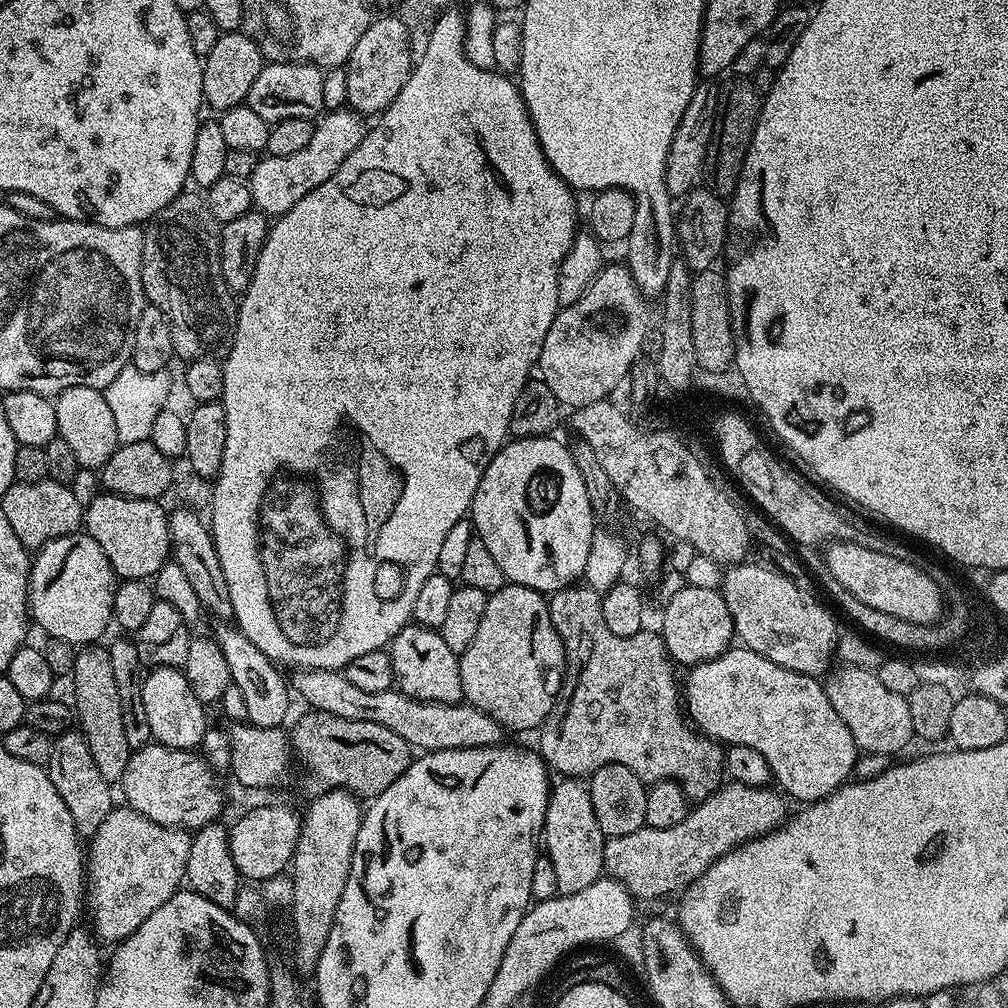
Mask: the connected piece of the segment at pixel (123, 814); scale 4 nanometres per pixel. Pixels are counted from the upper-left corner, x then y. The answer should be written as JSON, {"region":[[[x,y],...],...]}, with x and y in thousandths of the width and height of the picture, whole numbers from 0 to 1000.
{"region":[[[126,800],[112,801],[111,806],[105,812],[105,815],[101,815],[101,819],[97,819],[97,823],[89,831],[91,837],[91,846],[88,844],[85,849],[85,897],[95,904],[95,921],[93,925],[96,930],[104,938],[107,938],[118,938],[129,927],[133,927],[133,923],[137,923],[137,919],[141,919],[141,915],[145,915],[145,911],[149,911],[149,907],[153,907],[153,903],[157,903],[157,899],[161,899],[161,895],[165,895],[177,882],[184,876],[185,870],[183,864],[185,863],[185,855],[188,851],[188,839],[190,838],[191,826],[178,821],[166,821],[157,815],[149,815],[149,812],[145,812],[141,808],[137,808],[133,803]]]}

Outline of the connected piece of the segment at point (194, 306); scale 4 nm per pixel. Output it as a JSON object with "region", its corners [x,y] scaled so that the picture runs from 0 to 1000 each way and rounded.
{"region":[[[184,188],[173,196],[146,223],[141,248],[141,284],[143,293],[157,304],[171,320],[171,348],[180,358],[196,355],[221,355],[234,334],[235,295],[224,284],[218,263],[219,222],[208,212],[205,197],[197,189]]]}

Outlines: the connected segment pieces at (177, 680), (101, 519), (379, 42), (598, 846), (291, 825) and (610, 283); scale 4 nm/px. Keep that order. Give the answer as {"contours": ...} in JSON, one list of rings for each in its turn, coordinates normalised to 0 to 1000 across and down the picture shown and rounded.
{"contours":[[[[151,663],[141,675],[141,697],[149,715],[152,735],[164,738],[166,742],[193,743],[200,736],[200,728],[208,721],[208,714],[204,707],[204,699],[188,685],[188,677],[177,663]]],[[[100,487],[84,503],[82,523],[109,558],[119,575],[147,575],[154,572],[162,560],[168,559],[171,535],[167,525],[167,508],[162,499],[141,494],[125,494],[112,488]]],[[[395,15],[375,16],[359,38],[355,38],[341,67],[343,73],[344,106],[357,112],[362,117],[376,116],[395,97],[399,85],[409,72],[411,52],[409,56],[410,33],[400,25]]],[[[560,772],[554,776],[545,785],[538,835],[542,837],[541,846],[553,868],[554,887],[565,888],[582,881],[598,868],[601,830],[593,819],[582,779],[571,772]]],[[[262,798],[235,812],[234,818],[229,818],[226,834],[232,859],[243,874],[267,873],[279,868],[289,858],[298,826],[298,814],[296,806],[282,798]]],[[[618,261],[606,262],[596,266],[573,300],[557,305],[538,339],[535,376],[563,407],[604,396],[619,372],[621,377],[628,368],[627,360],[634,355],[643,333],[644,299],[640,291],[629,280],[624,266]]]]}

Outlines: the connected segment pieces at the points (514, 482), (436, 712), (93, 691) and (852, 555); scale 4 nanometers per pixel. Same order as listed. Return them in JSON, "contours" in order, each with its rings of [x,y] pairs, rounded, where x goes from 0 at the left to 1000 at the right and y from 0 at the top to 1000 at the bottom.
{"contours":[[[[542,432],[508,435],[501,438],[490,450],[486,462],[482,462],[466,505],[471,531],[482,542],[482,546],[490,550],[494,562],[498,562],[501,576],[541,589],[568,582],[569,577],[578,572],[585,538],[593,526],[592,513],[564,448],[564,441],[555,440],[550,436]]],[[[307,663],[305,665],[298,665],[293,668],[294,672],[289,672],[288,683],[291,688],[294,687],[300,693],[306,697],[309,703],[314,706],[322,706],[323,708],[331,708],[335,712],[347,712],[347,716],[375,716],[375,720],[383,720],[383,724],[391,724],[391,728],[395,728],[395,732],[399,732],[410,743],[420,744],[421,746],[438,746],[438,744],[450,744],[451,742],[481,742],[487,738],[495,739],[499,730],[502,730],[501,723],[497,722],[494,716],[490,716],[490,712],[483,710],[478,704],[474,704],[470,699],[463,696],[455,698],[432,698],[431,696],[423,696],[422,694],[412,694],[403,689],[402,687],[394,685],[392,682],[387,685],[375,685],[375,688],[371,688],[367,685],[359,685],[356,681],[351,681],[345,674],[342,673],[340,666],[330,665],[327,663]]],[[[80,642],[75,649],[69,678],[71,678],[70,693],[73,695],[73,710],[77,715],[78,725],[83,727],[85,736],[89,740],[89,748],[93,748],[93,760],[97,760],[101,772],[105,772],[108,779],[122,775],[125,756],[129,756],[133,744],[129,736],[125,736],[121,699],[117,693],[117,680],[106,642]]],[[[846,537],[825,538],[819,546],[821,548],[816,549],[816,554],[823,568],[852,596],[873,605],[875,609],[883,609],[899,617],[928,619],[934,614],[933,606],[938,603],[936,588],[922,569],[901,555],[883,553]]]]}

